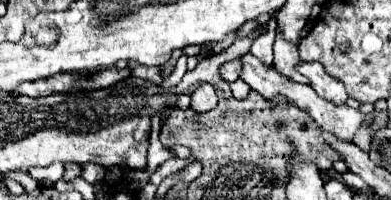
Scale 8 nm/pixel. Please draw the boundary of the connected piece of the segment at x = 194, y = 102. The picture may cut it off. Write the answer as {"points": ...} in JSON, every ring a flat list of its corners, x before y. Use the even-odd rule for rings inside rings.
{"points":[[201,83,193,93,191,93,191,109,197,113,211,111,218,104,218,97,215,89,209,83]]}

